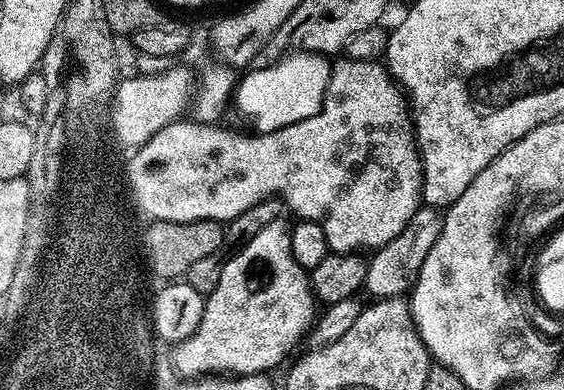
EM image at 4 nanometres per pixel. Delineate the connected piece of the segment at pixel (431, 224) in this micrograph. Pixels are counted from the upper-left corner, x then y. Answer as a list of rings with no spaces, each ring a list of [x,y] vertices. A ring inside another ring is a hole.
[[[439,209],[416,210],[414,216],[410,216],[406,228],[402,228],[402,232],[398,232],[398,236],[394,236],[394,240],[379,247],[373,253],[376,254],[373,258],[371,256],[367,259],[368,271],[363,289],[367,292],[369,290],[373,294],[371,297],[376,300],[407,295],[416,285],[416,278],[420,275],[422,264],[426,260],[430,248],[434,248],[434,240],[438,240],[441,221],[442,214]]]

